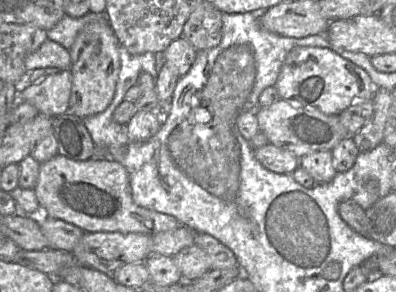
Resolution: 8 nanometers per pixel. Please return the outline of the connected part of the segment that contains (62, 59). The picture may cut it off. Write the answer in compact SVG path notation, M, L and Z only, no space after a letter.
M46 39L38 50L31 53L25 59L27 72L40 68L57 68L69 70L71 67L71 57L69 51L59 43Z

